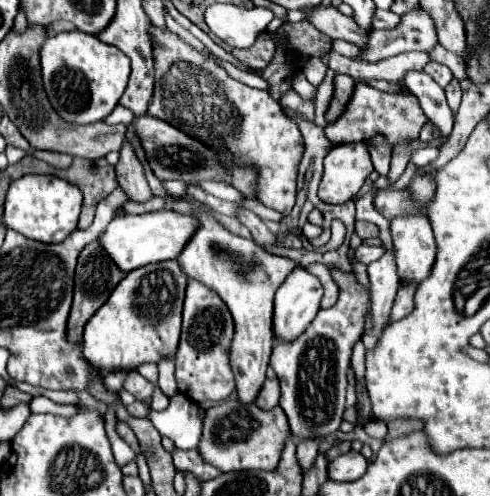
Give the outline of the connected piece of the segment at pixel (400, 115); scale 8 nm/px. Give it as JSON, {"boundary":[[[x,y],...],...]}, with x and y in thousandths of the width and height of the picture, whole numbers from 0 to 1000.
{"boundary":[[[733,165],[724,173],[716,206],[708,210],[708,222],[700,226],[700,234],[688,246],[680,246],[663,258],[663,270],[680,290],[741,286],[765,270],[786,270],[790,282],[798,290],[806,290],[818,282],[851,278],[855,262],[867,246],[871,246],[871,238],[863,234],[859,214],[851,210],[851,198],[843,190],[794,190],[794,185],[778,185],[778,181],[765,181],[765,177]]]}

